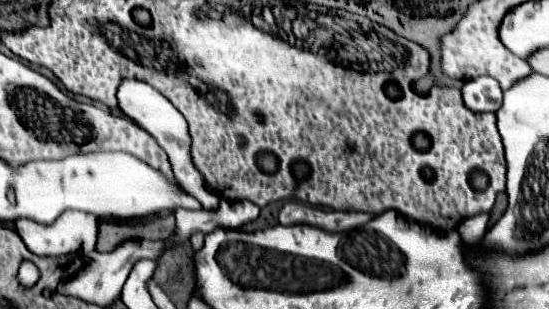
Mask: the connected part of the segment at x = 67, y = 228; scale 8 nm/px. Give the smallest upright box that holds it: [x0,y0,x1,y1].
[16,211,100,257]

